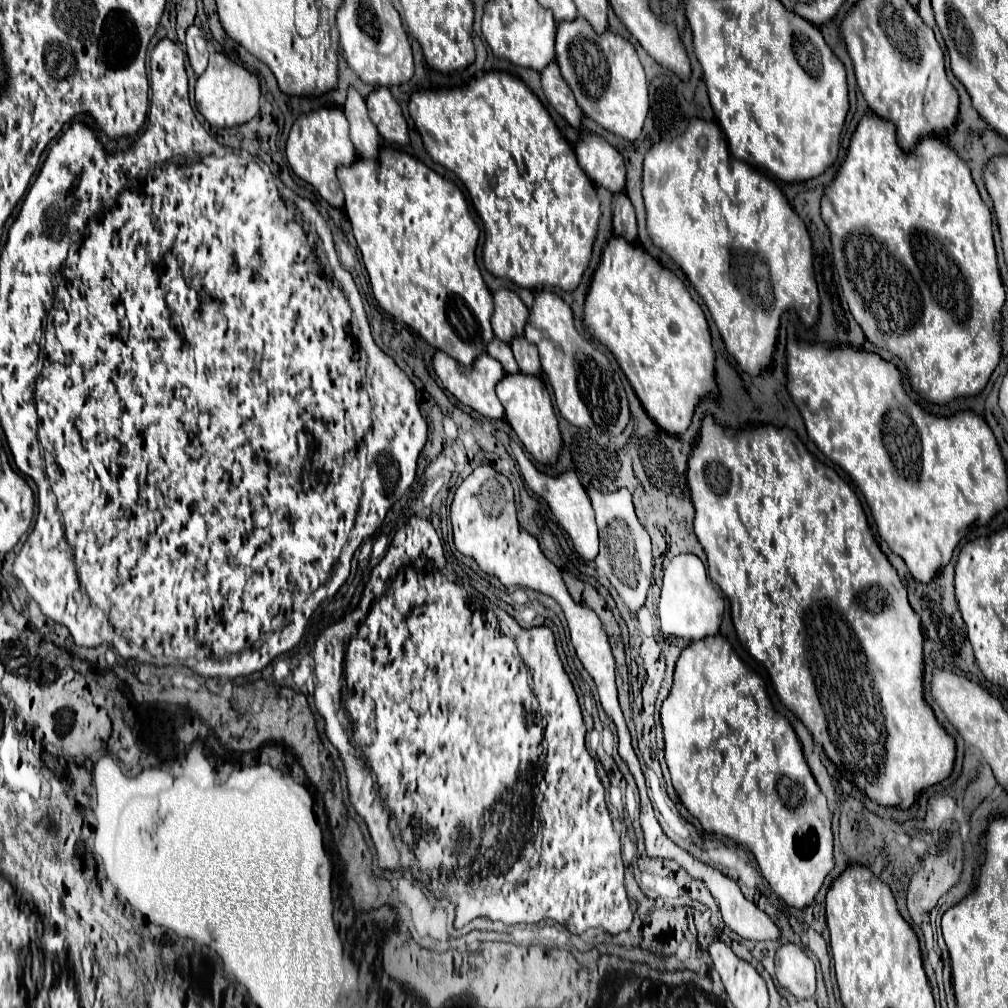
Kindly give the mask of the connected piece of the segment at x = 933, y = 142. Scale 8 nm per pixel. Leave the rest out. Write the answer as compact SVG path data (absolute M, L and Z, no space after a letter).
M867 113L861 117L861 121L851 137L851 145L849 145L845 163L841 165L841 169L839 169L837 177L831 181L831 185L825 187L825 193L821 199L821 215L823 215L825 225L829 227L829 233L831 233L833 259L835 259L835 267L837 267L837 273L841 279L843 295L849 303L849 309L851 309L855 321L865 331L867 339L873 345L887 349L889 353L893 353L905 361L913 389L917 393L921 393L927 401L947 403L955 397L979 395L985 389L991 373L995 371L995 367L1001 359L997 319L999 319L999 311L1005 303L1005 289L1003 289L1003 283L999 277L999 267L997 267L997 257L995 257L995 245L993 245L993 233L991 233L991 213L989 213L987 205L981 201L979 191L973 181L973 175L971 175L971 169L959 157L959 153L953 151L939 137L925 137L925 141L917 143L913 151L905 153L897 143L895 125L891 121L877 117L875 113Z

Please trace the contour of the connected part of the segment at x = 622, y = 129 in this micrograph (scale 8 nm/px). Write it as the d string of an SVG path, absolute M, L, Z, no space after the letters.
M577 17L575 21L561 21L557 25L555 49L561 75L571 87L581 111L603 129L635 141L649 113L649 85L635 45L609 29L599 35L589 21Z

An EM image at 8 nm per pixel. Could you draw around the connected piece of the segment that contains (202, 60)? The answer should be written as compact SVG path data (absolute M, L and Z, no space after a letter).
M195 25L187 29L187 57L197 75L201 75L207 69L207 63L209 63L207 39L205 39L205 33Z

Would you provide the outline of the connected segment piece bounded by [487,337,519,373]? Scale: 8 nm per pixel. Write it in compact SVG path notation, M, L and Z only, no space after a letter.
M495 337L495 339L487 345L487 353L503 365L505 373L519 373L517 361L515 361L515 357L513 357L513 351L509 349L509 343L505 343L505 341L501 341L501 339Z

